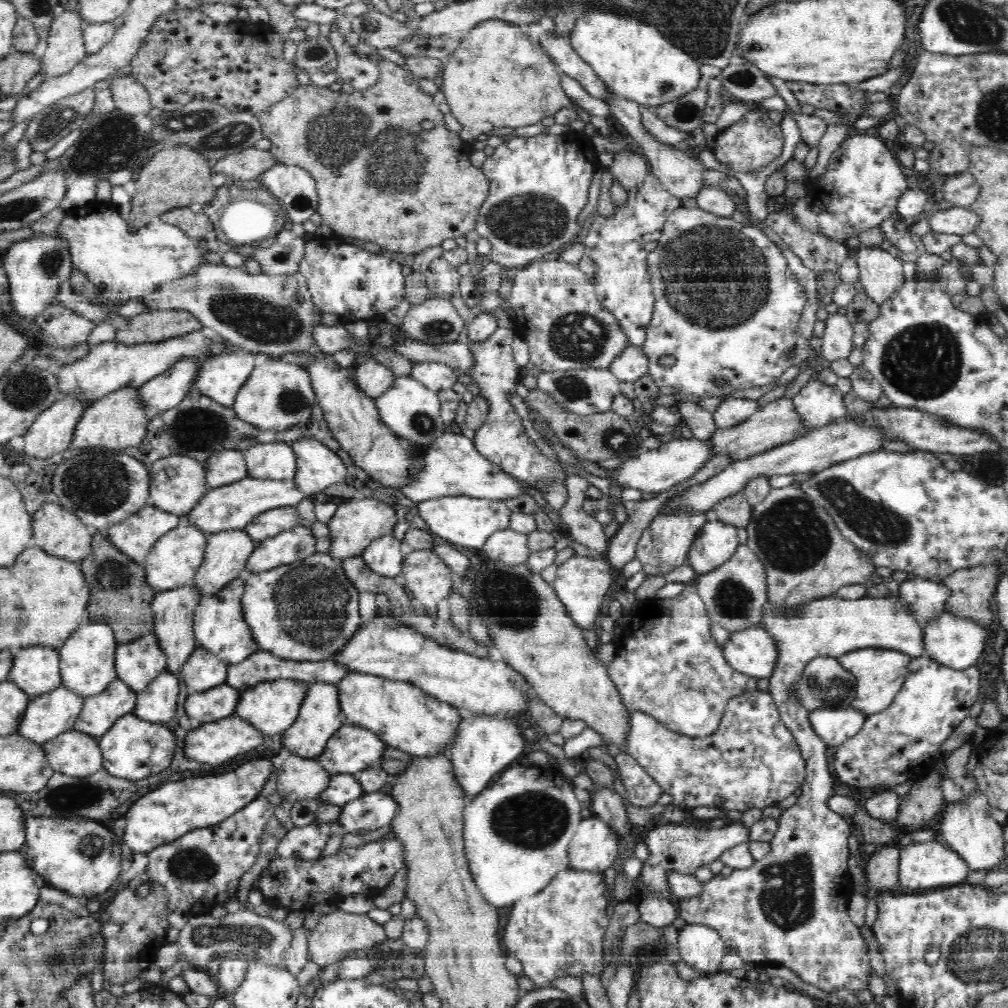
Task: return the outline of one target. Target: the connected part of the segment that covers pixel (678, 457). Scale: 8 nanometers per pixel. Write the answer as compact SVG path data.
M677 435L664 439L662 444L648 452L640 450L638 458L632 456L632 460L627 460L626 464L614 472L614 480L618 486L626 488L640 488L644 492L662 493L677 486L678 482L692 478L708 460L710 460L711 450L707 444L703 444L701 439L692 437L691 439L680 438Z

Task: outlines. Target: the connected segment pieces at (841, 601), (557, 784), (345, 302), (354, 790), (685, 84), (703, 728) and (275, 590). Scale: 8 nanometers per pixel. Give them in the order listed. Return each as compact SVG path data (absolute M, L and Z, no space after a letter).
M871 595L849 601L848 599L830 596L804 603L804 608L792 618L781 616L775 612L773 602L768 601L760 627L766 627L776 643L779 658L774 672L769 676L769 692L775 700L784 725L792 732L796 743L806 762L806 778L801 786L797 803L781 812L776 837L771 840L770 852L760 860L753 862L750 868L734 869L729 876L714 875L708 882L701 884L701 890L694 896L681 898L677 903L677 916L687 924L706 925L722 937L729 950L736 951L746 962L774 960L774 964L782 964L796 973L804 982L818 986L820 990L850 990L858 992L866 988L870 974L870 958L866 954L866 944L856 926L848 916L848 903L854 894L854 883L848 872L848 836L852 826L841 814L832 810L828 800L834 796L833 773L828 768L827 747L821 738L816 737L812 729L808 710L800 704L800 677L805 666L816 657L837 658L846 652L856 649L877 647L892 649L908 654L909 657L922 656L924 645L923 630L916 616L910 613L900 597L894 595L874 598Z
M518 764L500 772L492 786L487 786L465 805L465 857L474 882L490 904L495 907L513 905L524 896L539 893L558 873L569 868L570 842L583 820L573 788L572 781L554 764Z
M317 239L308 241L299 272L307 279L307 288L318 310L347 316L352 323L382 319L405 294L405 276L398 262L341 241L331 246Z
M335 774L328 780L328 786L318 794L318 799L336 806L344 806L348 802L360 798L364 789L353 774Z
M592 12L578 16L568 39L578 56L593 68L611 92L636 101L642 107L657 107L675 101L703 84L701 64L680 47L674 46L654 25L608 12Z
M685 584L683 591L674 598L646 598L636 604L629 612L629 621L626 623L626 630L621 628L617 632L615 640L616 656L607 668L612 681L619 688L620 699L624 703L624 706L627 706L629 712L648 714L649 717L656 718L657 722L660 722L669 730L675 731L677 734L688 735L692 738L702 738L717 732L729 700L735 698L737 695L742 695L747 690L747 683L750 677L747 674L734 670L727 663L727 659L723 654L723 647L716 643L710 632L710 625L712 623L707 613L707 607L694 584Z
M316 551L299 561L260 571L258 574L252 573L250 578L245 580L241 598L244 622L248 625L257 648L268 650L273 655L289 661L323 661L338 656L343 646L352 640L354 634L365 624L360 621L358 594L360 591L344 572L343 561L332 558L327 552Z

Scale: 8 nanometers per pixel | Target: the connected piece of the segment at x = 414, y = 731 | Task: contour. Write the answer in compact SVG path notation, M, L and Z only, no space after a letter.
M348 673L338 686L338 695L344 724L374 732L389 746L402 750L407 757L438 757L453 745L459 734L460 710L424 693L416 684L374 674Z

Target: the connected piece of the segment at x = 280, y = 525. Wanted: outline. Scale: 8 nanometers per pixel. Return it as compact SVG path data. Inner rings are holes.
M286 506L259 514L245 526L244 530L259 543L265 538L276 536L302 523L296 507Z

